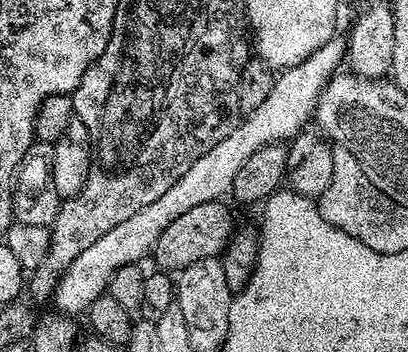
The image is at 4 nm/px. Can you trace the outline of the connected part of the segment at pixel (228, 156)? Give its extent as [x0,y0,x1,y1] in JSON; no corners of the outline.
[52,36,347,316]

